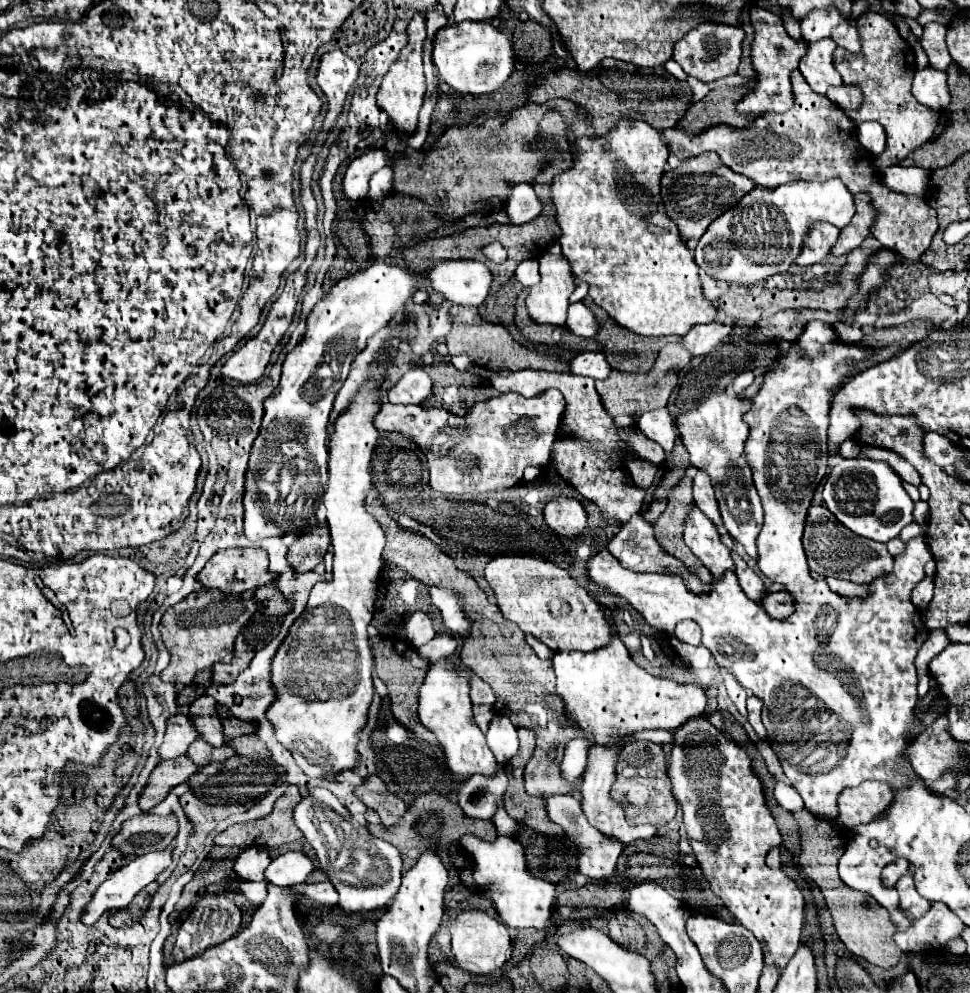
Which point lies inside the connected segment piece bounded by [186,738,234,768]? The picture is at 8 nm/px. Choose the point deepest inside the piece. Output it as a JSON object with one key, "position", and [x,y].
{"position":[200,753]}

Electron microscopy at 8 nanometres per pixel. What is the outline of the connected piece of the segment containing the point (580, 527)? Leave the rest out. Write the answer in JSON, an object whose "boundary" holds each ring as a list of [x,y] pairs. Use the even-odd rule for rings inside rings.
{"boundary":[[[556,496],[544,506],[544,522],[562,538],[578,538],[586,528],[586,520],[584,504],[576,498],[562,502],[560,496]]]}

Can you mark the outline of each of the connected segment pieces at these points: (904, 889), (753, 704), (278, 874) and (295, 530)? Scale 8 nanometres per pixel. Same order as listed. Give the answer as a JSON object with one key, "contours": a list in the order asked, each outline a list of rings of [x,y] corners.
{"contours":[[[[912,872],[904,874],[904,878],[900,878],[900,882],[896,884],[896,890],[900,894],[900,906],[904,912],[908,912],[910,920],[916,920],[930,910],[930,902],[916,892]]],[[[750,696],[750,698],[748,698],[748,722],[752,724],[752,728],[756,730],[756,734],[758,734],[762,740],[766,740],[766,738],[768,738],[768,732],[766,732],[764,726],[762,726],[760,710],[762,710],[762,702],[760,702],[758,698]]],[[[290,851],[272,860],[272,864],[266,868],[266,880],[276,886],[292,886],[304,882],[312,870],[314,864],[306,855]]],[[[374,260],[374,262],[368,264],[366,270],[348,274],[346,278],[338,280],[338,282],[332,286],[332,290],[314,306],[314,310],[312,310],[310,316],[306,318],[306,334],[304,334],[304,338],[302,338],[302,342],[300,342],[292,352],[286,354],[286,360],[284,360],[284,364],[282,364],[282,378],[280,378],[280,384],[278,384],[278,386],[274,388],[274,392],[264,400],[262,426],[260,426],[260,430],[258,430],[258,436],[256,436],[252,448],[250,448],[250,460],[248,460],[246,482],[244,482],[244,486],[246,486],[246,492],[244,492],[244,536],[246,536],[250,542],[260,542],[260,540],[266,540],[266,538],[272,538],[272,536],[284,536],[284,534],[300,534],[300,532],[304,532],[306,528],[310,528],[310,524],[308,524],[308,520],[310,520],[310,508],[304,508],[304,504],[306,504],[306,498],[310,498],[310,496],[320,498],[322,492],[324,492],[324,488],[326,488],[326,484],[328,484],[328,478],[326,478],[326,476],[328,476],[328,450],[326,450],[328,432],[324,430],[324,426],[328,426],[328,416],[330,416],[330,410],[332,410],[332,402],[334,402],[334,398],[336,398],[336,392],[338,392],[340,386],[344,384],[352,360],[356,358],[358,352],[364,350],[366,340],[368,340],[372,334],[376,334],[376,332],[378,332],[396,312],[402,310],[402,306],[406,304],[406,300],[412,298],[414,292],[418,290],[420,282],[428,282],[430,288],[432,288],[434,292],[442,294],[442,296],[444,296],[448,302],[452,302],[452,304],[460,304],[460,306],[480,306],[480,304],[486,300],[488,292],[490,292],[490,286],[492,286],[492,282],[494,282],[494,274],[490,272],[490,268],[488,268],[484,262],[478,262],[478,260],[440,260],[440,262],[436,262],[434,266],[426,268],[424,272],[414,272],[414,270],[406,268],[406,266],[396,266],[396,264],[390,264],[390,262],[384,262],[384,260]]]]}

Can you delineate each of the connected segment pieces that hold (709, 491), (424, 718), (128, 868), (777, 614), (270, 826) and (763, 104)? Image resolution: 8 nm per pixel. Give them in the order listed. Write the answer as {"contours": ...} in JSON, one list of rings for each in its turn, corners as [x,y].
{"contours":[[[[696,470],[692,490],[694,490],[694,502],[696,502],[696,506],[700,506],[700,510],[716,524],[722,542],[724,542],[730,550],[734,550],[734,540],[732,540],[732,536],[724,530],[724,526],[722,526],[722,522],[720,522],[718,502],[716,502],[716,498],[714,498],[714,486],[712,486],[712,482],[710,482],[710,476],[708,476],[704,470]]],[[[436,664],[428,670],[420,686],[420,722],[438,738],[444,764],[452,776],[472,776],[472,774],[494,774],[498,762],[488,750],[482,730],[472,718],[472,702],[468,696],[470,680],[466,672],[448,672],[444,664]]],[[[162,850],[162,852],[152,852],[152,854],[144,854],[144,856],[136,856],[134,860],[130,860],[126,866],[122,866],[120,870],[116,870],[106,882],[102,882],[98,886],[98,890],[92,894],[90,902],[84,906],[82,914],[80,914],[80,922],[84,926],[92,926],[104,912],[108,910],[120,910],[126,908],[132,898],[150,882],[154,882],[154,878],[170,864],[170,850]]],[[[768,592],[760,604],[766,614],[776,620],[784,620],[788,614],[792,614],[792,598],[786,592]]],[[[292,786],[280,796],[272,812],[264,818],[250,820],[244,824],[232,824],[222,834],[214,836],[216,846],[260,846],[260,848],[278,848],[282,844],[302,838],[292,822]]],[[[750,6],[750,24],[754,28],[754,42],[750,50],[752,68],[756,72],[756,78],[750,86],[750,92],[742,96],[742,100],[736,102],[736,110],[742,114],[764,114],[764,112],[788,112],[794,106],[794,92],[792,92],[792,70],[798,70],[800,60],[808,52],[808,44],[800,38],[792,38],[780,16],[772,14],[770,10],[764,10],[760,6]]]]}

